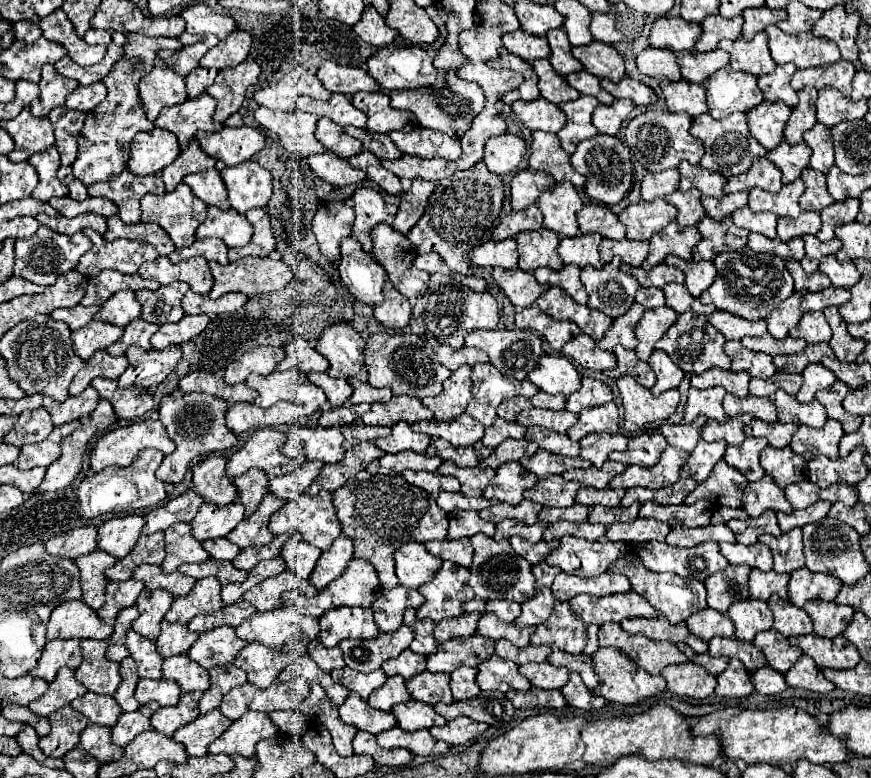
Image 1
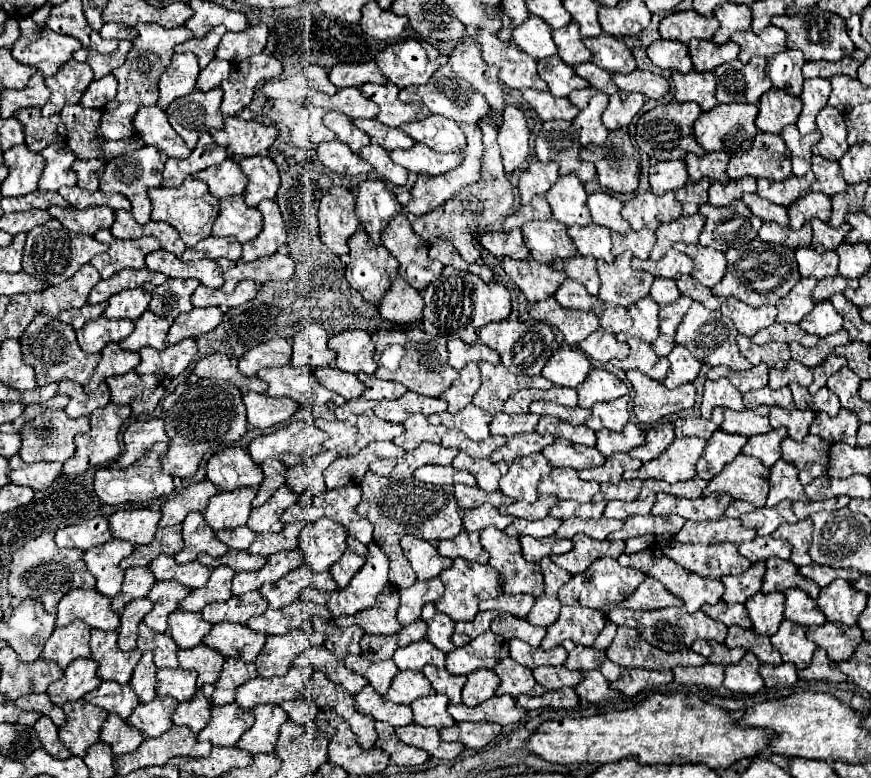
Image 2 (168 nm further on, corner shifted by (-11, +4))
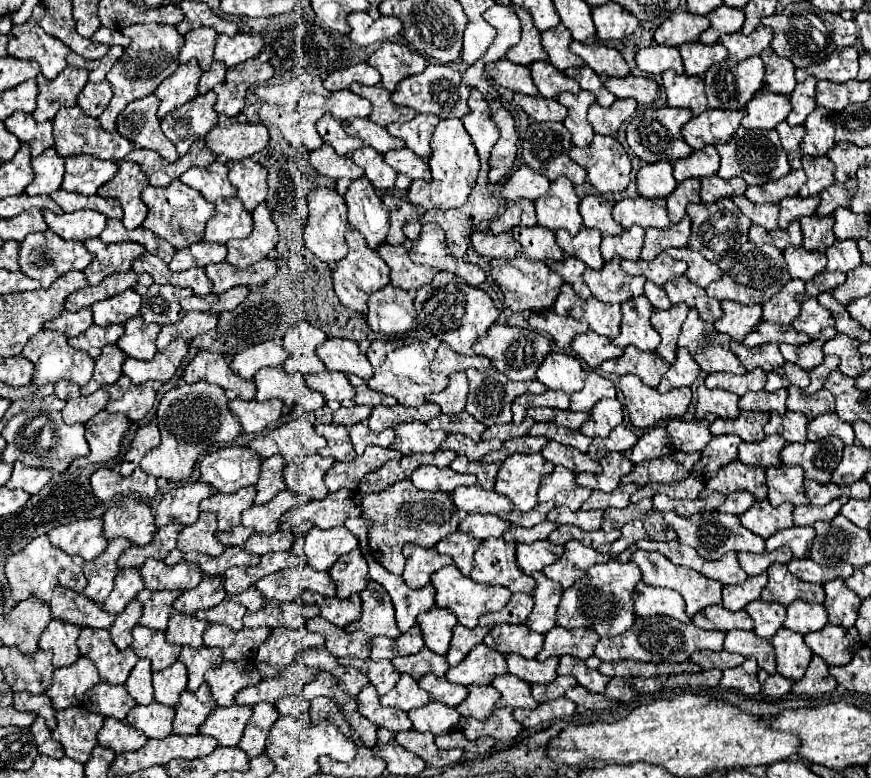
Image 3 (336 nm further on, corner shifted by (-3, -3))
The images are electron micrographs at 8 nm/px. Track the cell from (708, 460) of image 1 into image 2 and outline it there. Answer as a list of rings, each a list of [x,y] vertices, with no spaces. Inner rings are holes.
[[[717,430],[709,440],[703,450],[703,456],[699,458],[697,464],[697,476],[703,480],[711,480],[727,462],[731,462],[741,448],[745,446],[747,438],[739,434],[727,434],[723,430]]]

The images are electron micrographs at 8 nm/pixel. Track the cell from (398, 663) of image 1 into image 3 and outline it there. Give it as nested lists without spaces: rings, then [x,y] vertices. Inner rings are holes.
[[[423,647],[419,653],[415,655],[403,655],[403,657],[395,657],[393,659],[395,669],[399,673],[409,673],[415,681],[419,681],[423,675],[427,673],[435,673],[435,675],[445,675],[449,669],[449,663],[445,659],[445,655],[433,653],[427,647]]]

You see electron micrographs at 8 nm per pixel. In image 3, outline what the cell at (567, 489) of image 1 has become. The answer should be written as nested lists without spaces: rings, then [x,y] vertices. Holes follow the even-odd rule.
[[[555,467],[555,471],[543,477],[539,487],[539,501],[555,501],[557,505],[567,505],[577,511],[581,503],[591,495],[591,489],[579,487],[575,483],[575,473],[567,467]]]

